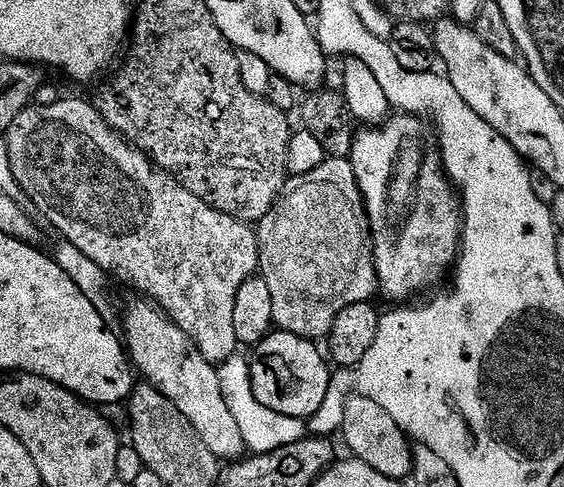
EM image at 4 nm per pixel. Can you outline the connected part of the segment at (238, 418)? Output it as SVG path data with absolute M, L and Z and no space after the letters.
M234 354L232 358L219 366L218 376L224 401L232 412L236 425L240 428L249 452L253 454L271 452L273 449L295 444L296 441L307 436L306 427L308 425L305 420L275 413L267 406L261 405L260 401L256 399L255 391L252 389L249 360L246 357L242 358L241 355Z

